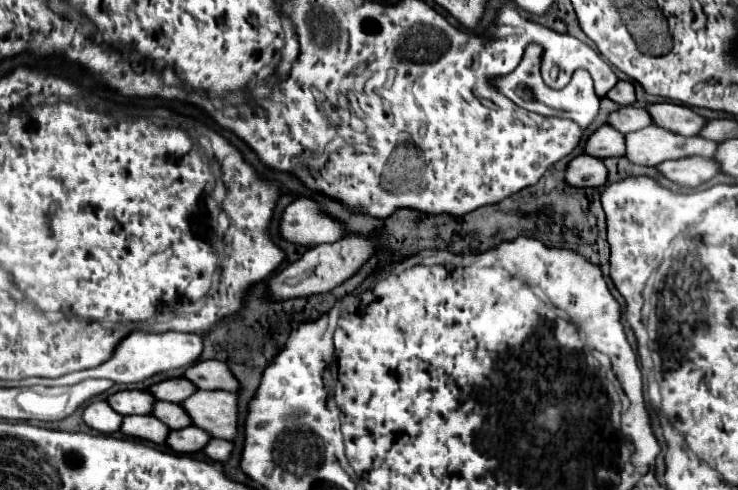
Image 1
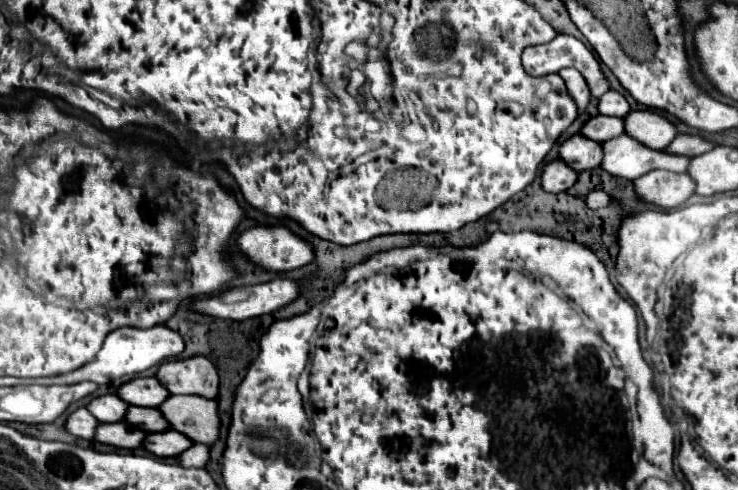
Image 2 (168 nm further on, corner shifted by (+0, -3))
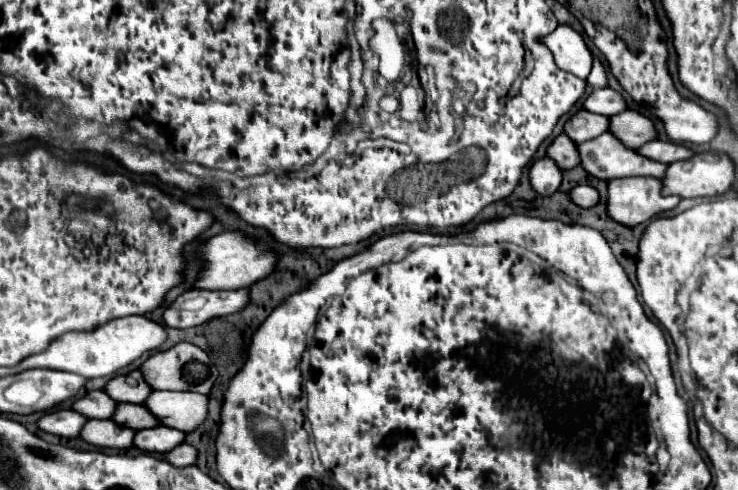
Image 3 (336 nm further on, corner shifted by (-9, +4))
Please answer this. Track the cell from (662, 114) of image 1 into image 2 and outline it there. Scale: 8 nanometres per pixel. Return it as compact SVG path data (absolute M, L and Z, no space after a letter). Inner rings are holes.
M637 110L625 116L625 134L647 148L663 150L667 144L671 144L677 132L675 126L663 116L649 110Z

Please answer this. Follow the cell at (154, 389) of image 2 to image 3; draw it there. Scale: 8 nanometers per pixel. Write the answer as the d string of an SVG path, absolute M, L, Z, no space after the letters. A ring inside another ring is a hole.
M118 375L106 385L106 393L112 395L118 403L144 403L146 397L152 393L152 387L144 379L140 379L138 385L132 387L126 381L126 375Z

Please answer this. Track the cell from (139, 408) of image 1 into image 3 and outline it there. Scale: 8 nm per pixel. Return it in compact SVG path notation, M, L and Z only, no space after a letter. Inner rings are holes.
M88 391L82 399L78 399L72 409L90 417L90 419L110 419L116 411L116 401L106 391Z

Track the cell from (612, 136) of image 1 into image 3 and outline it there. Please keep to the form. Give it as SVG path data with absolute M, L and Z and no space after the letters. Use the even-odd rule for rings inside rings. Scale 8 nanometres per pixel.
M558 135L548 147L548 157L558 163L560 169L572 169L580 165L580 153L576 153L576 143L566 135Z

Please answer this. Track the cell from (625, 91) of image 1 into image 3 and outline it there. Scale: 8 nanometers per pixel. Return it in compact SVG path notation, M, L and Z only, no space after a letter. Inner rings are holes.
M606 87L606 89L594 89L592 95L586 99L584 107L590 113L612 117L616 113L626 111L626 99L618 91L610 89L610 87Z

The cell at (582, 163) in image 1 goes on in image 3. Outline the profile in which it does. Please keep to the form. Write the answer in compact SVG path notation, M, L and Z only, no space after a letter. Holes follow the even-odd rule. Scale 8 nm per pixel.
M538 159L530 167L530 183L538 195L552 195L562 185L562 169L550 159Z

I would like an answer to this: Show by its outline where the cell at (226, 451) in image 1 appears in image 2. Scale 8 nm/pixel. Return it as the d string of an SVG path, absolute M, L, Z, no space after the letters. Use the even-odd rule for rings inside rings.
M193 444L189 450L181 452L177 460L183 468L203 468L209 460L209 448L205 444Z

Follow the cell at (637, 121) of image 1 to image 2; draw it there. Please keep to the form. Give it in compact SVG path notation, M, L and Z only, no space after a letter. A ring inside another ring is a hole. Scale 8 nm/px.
M595 116L589 118L583 126L581 126L581 136L595 140L595 142L603 142L603 140L611 140L615 136L623 134L623 118L609 118L609 116Z

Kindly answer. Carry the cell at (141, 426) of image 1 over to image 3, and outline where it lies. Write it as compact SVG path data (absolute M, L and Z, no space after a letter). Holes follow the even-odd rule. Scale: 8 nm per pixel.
M90 419L82 429L82 439L98 445L98 447L114 447L114 449L128 449L132 447L134 429L124 429L124 425L116 425L112 419Z

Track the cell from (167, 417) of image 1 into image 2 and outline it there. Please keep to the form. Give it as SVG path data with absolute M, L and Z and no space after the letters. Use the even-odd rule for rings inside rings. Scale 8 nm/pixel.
M129 406L125 414L125 422L143 432L163 432L169 428L167 420L163 420L163 414L157 408Z

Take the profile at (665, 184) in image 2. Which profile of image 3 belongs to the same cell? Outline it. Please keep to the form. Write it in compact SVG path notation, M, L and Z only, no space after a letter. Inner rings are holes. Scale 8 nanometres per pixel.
M628 177L608 181L608 215L628 227L640 225L650 217L674 209L682 197L664 195L662 179Z

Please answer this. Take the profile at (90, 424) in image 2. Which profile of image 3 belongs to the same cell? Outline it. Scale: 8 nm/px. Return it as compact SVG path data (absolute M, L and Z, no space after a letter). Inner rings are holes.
M66 409L66 411L56 411L42 417L38 421L38 427L46 433L54 433L60 437L76 437L86 425L86 421L88 417L84 417L82 413L76 413L74 409Z

